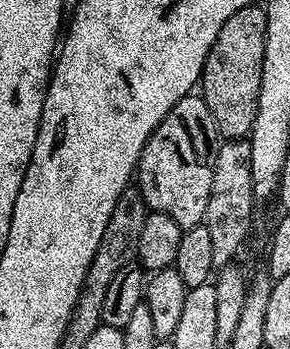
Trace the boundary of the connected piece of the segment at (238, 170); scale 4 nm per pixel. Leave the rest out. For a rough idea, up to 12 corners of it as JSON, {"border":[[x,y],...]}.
{"border":[[248,140],[215,159],[204,225],[214,270],[234,264],[253,225]]}

